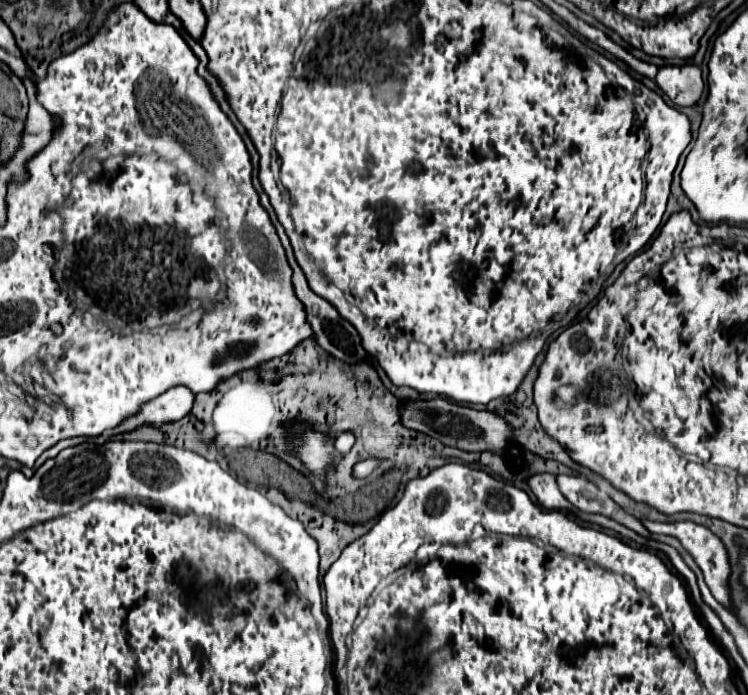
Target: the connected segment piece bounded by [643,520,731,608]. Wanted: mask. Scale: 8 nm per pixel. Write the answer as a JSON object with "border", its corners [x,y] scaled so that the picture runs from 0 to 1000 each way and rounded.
{"border":[[[860,748],[860,754],[862,754],[870,765],[905,771],[905,774],[910,777],[910,783],[924,794],[924,800],[929,803],[932,814],[940,820],[943,837],[948,840],[953,858],[956,858],[959,863],[964,863],[964,869],[969,869],[972,875],[977,872],[977,866],[975,866],[975,846],[972,846],[972,835],[975,835],[977,817],[975,817],[972,794],[969,794],[967,780],[964,780],[948,760],[943,760],[943,757],[937,757],[937,754],[929,754],[929,751],[870,751],[870,748]]]}

